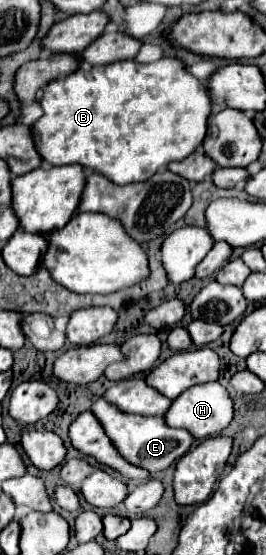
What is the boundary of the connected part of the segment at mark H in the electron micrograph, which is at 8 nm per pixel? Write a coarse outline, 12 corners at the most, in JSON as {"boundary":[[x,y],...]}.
{"boundary":[[218,381],[184,391],[164,417],[196,439],[232,421],[232,401]]}

